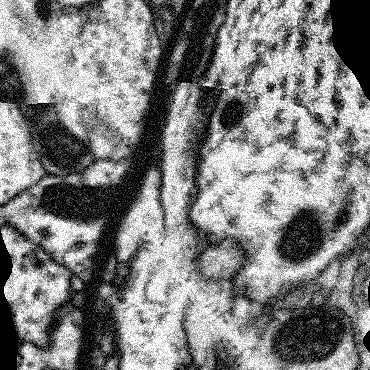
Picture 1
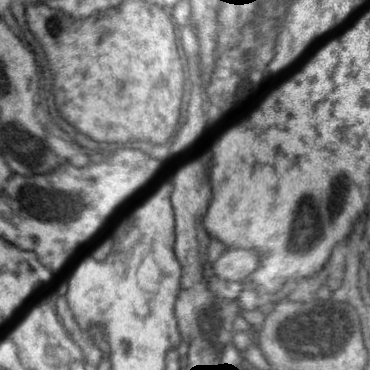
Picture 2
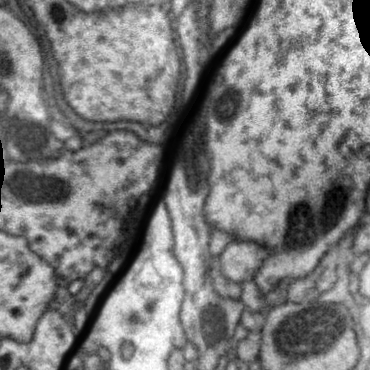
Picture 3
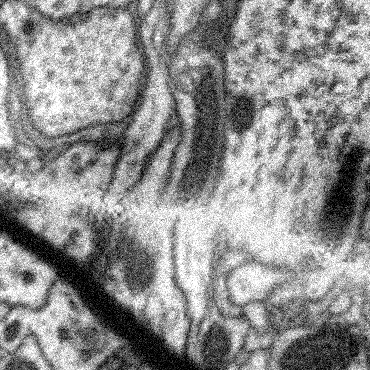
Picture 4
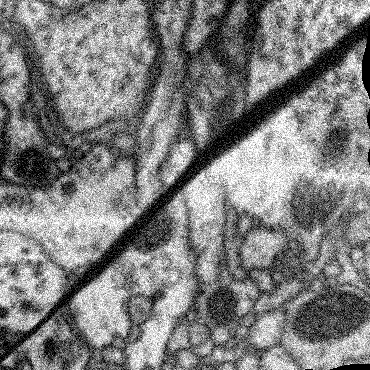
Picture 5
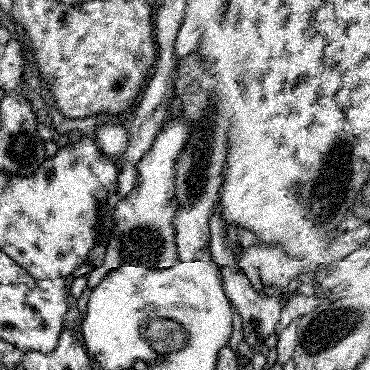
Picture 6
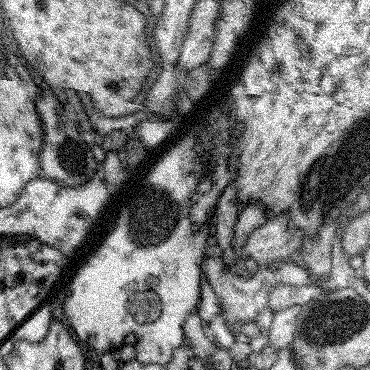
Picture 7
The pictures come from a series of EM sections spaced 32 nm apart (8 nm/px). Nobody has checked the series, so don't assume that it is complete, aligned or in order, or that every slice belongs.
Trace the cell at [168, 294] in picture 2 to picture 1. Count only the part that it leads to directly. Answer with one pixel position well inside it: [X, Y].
[145, 307]

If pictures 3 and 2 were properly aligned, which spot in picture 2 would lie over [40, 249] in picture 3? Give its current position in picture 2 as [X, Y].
[51, 263]

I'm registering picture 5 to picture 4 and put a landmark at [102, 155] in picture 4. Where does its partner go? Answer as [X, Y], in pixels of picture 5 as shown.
[120, 158]

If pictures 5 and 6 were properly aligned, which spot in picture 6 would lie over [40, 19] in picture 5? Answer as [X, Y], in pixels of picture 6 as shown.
[39, 15]

